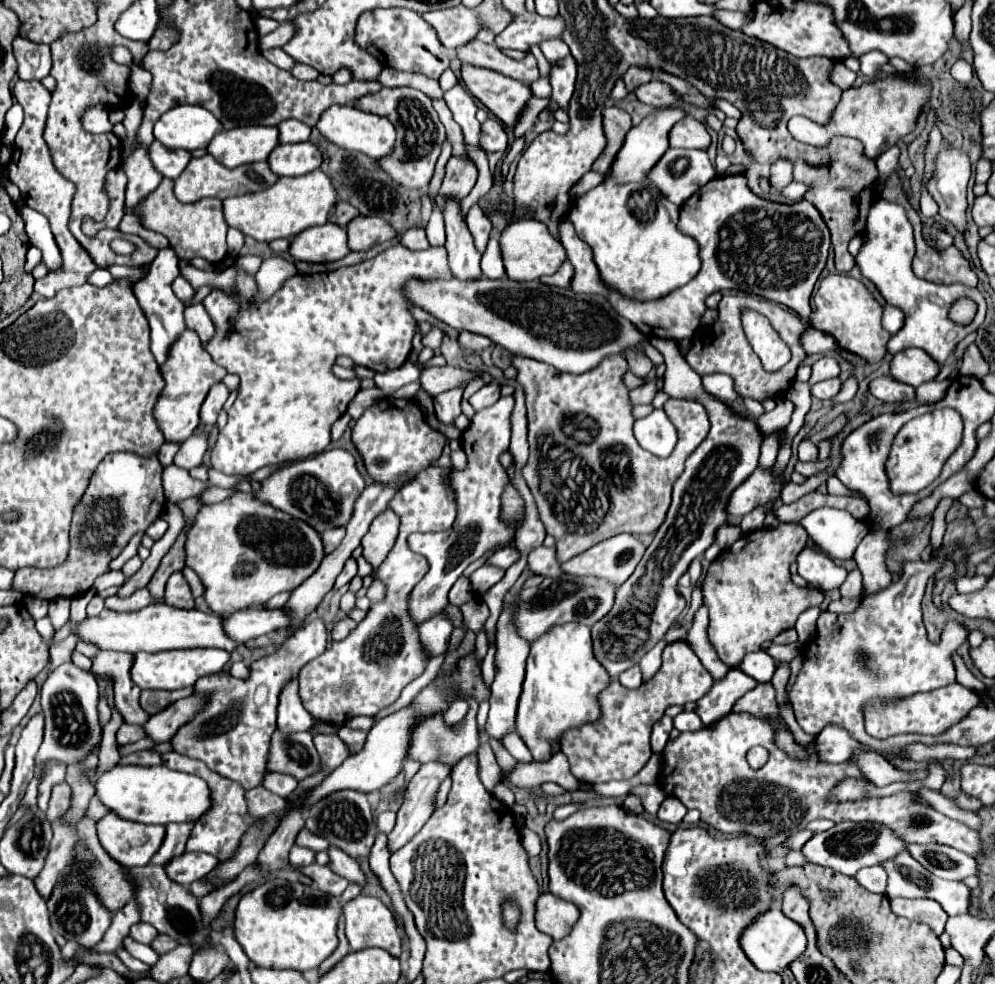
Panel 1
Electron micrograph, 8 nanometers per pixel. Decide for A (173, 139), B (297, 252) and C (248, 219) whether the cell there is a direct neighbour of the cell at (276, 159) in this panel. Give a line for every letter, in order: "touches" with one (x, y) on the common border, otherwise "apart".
A: apart
B: apart
C: touches (299, 175)

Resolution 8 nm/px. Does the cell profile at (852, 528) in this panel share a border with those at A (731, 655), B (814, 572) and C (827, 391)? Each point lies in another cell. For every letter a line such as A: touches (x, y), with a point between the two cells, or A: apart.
A: touches (804, 529)
B: touches (824, 552)
C: apart

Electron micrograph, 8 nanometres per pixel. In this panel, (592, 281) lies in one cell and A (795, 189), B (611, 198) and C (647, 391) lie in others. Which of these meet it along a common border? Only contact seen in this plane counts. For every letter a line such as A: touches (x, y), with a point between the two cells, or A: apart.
A: touches (794, 202)
B: touches (621, 291)
C: apart

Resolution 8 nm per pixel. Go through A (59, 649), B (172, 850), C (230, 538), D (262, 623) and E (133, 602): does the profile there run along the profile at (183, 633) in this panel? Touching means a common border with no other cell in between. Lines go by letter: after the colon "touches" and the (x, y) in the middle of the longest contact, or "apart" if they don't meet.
A: touches (75, 635)
B: apart
C: touches (217, 614)
D: touches (228, 634)
E: touches (130, 610)

